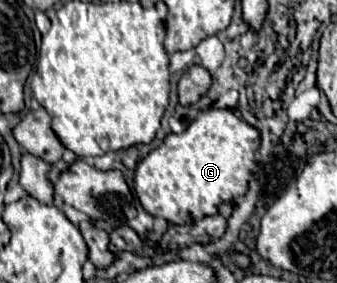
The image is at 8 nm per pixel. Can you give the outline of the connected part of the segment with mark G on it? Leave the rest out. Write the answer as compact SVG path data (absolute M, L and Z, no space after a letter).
M207 108L201 110L195 120L181 134L169 134L165 136L163 144L155 150L151 150L137 166L135 170L135 192L143 204L143 208L157 216L165 218L171 224L185 226L195 220L201 220L205 216L217 214L219 206L223 202L233 202L241 198L247 192L247 184L251 178L251 170L255 166L255 152L259 150L261 136L259 130L247 124L243 118L235 116L233 110L219 110L219 108Z

